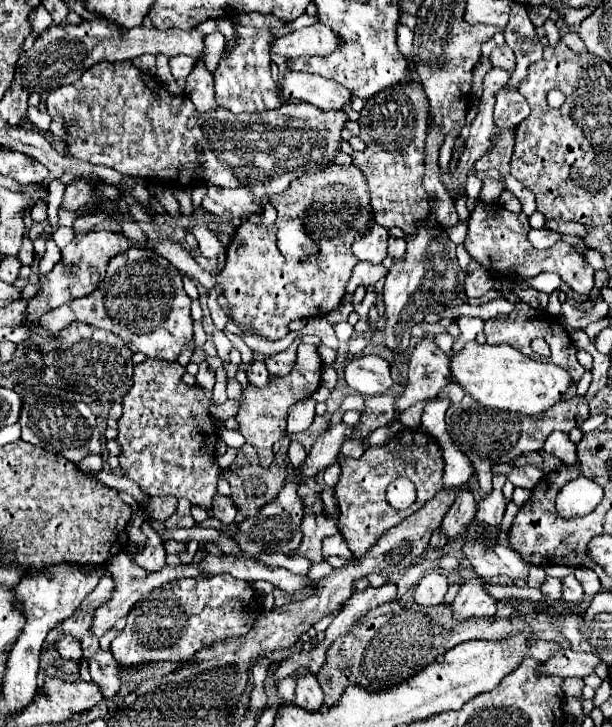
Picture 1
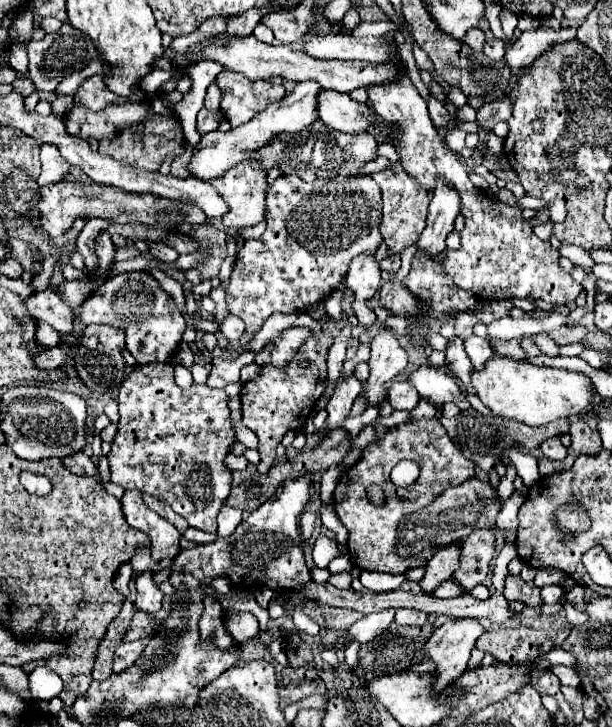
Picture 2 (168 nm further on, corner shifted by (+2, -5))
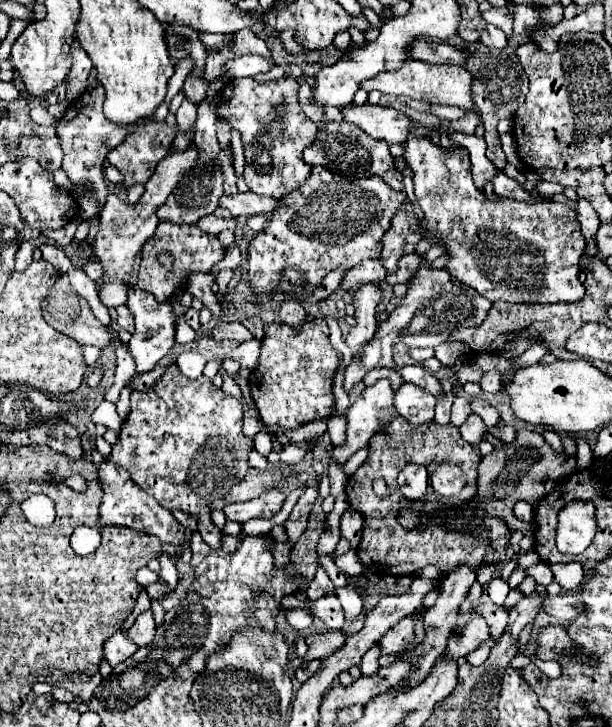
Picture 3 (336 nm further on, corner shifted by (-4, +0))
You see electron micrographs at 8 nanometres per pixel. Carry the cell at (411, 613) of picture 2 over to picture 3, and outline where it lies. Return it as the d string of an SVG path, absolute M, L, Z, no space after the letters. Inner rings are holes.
M404 617L398 621L396 627L392 627L378 643L380 655L392 655L408 647L414 639L414 617Z

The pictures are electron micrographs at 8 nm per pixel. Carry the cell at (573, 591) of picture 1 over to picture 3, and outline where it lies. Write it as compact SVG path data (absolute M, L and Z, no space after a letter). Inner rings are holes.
M544 563L530 565L530 567L526 567L524 571L526 571L528 577L532 577L532 579L534 579L536 583L540 583L540 585L550 585L550 583L554 581L554 577L552 577L548 565L544 565Z

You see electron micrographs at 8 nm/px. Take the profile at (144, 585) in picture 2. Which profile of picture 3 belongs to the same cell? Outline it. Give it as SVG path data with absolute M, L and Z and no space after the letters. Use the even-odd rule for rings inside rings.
M152 611L142 613L142 615L136 619L136 623L128 629L126 637L132 639L132 643L136 643L138 647L150 645L152 639L154 639L154 617L152 617Z

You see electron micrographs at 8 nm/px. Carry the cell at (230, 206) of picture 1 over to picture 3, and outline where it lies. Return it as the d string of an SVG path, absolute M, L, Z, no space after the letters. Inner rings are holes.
M242 77L230 81L216 95L216 117L228 121L232 129L236 129L242 137L242 147L246 155L244 179L252 193L268 195L274 199L282 199L292 193L310 177L312 165L302 159L302 151L310 147L316 139L318 125L312 123L302 109L298 107L298 83L292 77L284 77L278 81L258 83L252 77ZM280 115L282 135L270 137L270 123Z

